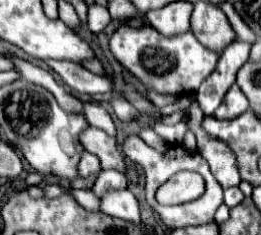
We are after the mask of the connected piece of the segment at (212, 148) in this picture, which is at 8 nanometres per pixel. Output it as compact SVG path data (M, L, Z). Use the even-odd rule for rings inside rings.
M195 93L189 95L191 105L189 105L189 113L191 113L191 121L189 121L189 129L195 133L197 137L197 149L203 155L203 159L209 163L213 177L219 181L219 185L223 189L229 187L237 187L241 183L239 171L237 171L237 163L235 163L235 155L231 153L231 149L217 139L207 137L207 133L201 127L201 107L195 99Z

